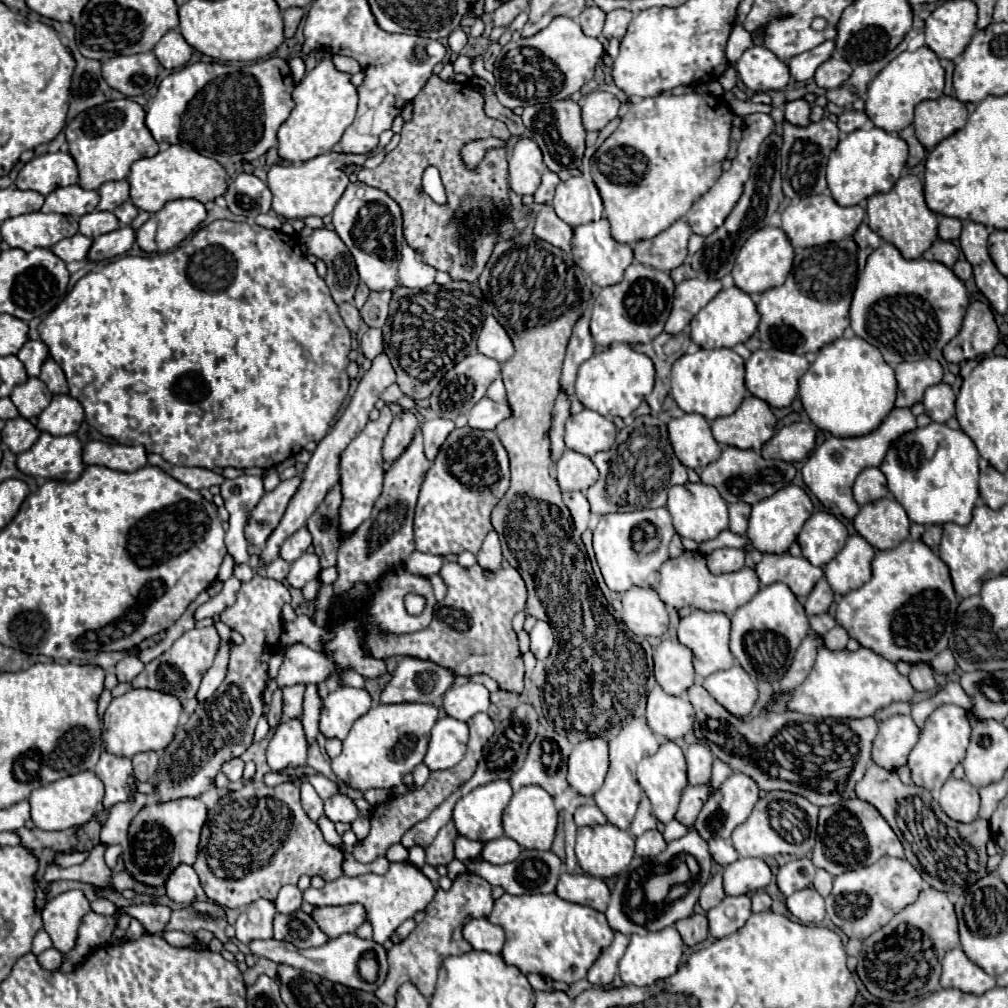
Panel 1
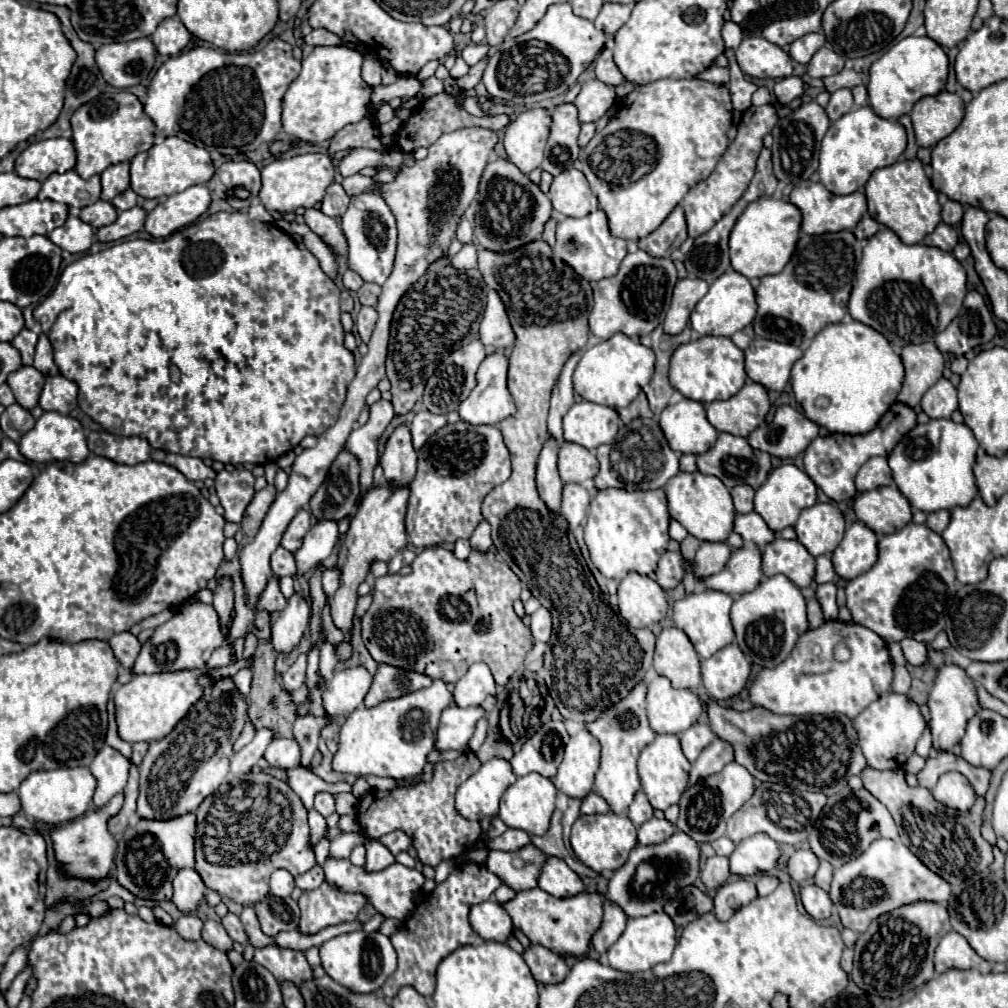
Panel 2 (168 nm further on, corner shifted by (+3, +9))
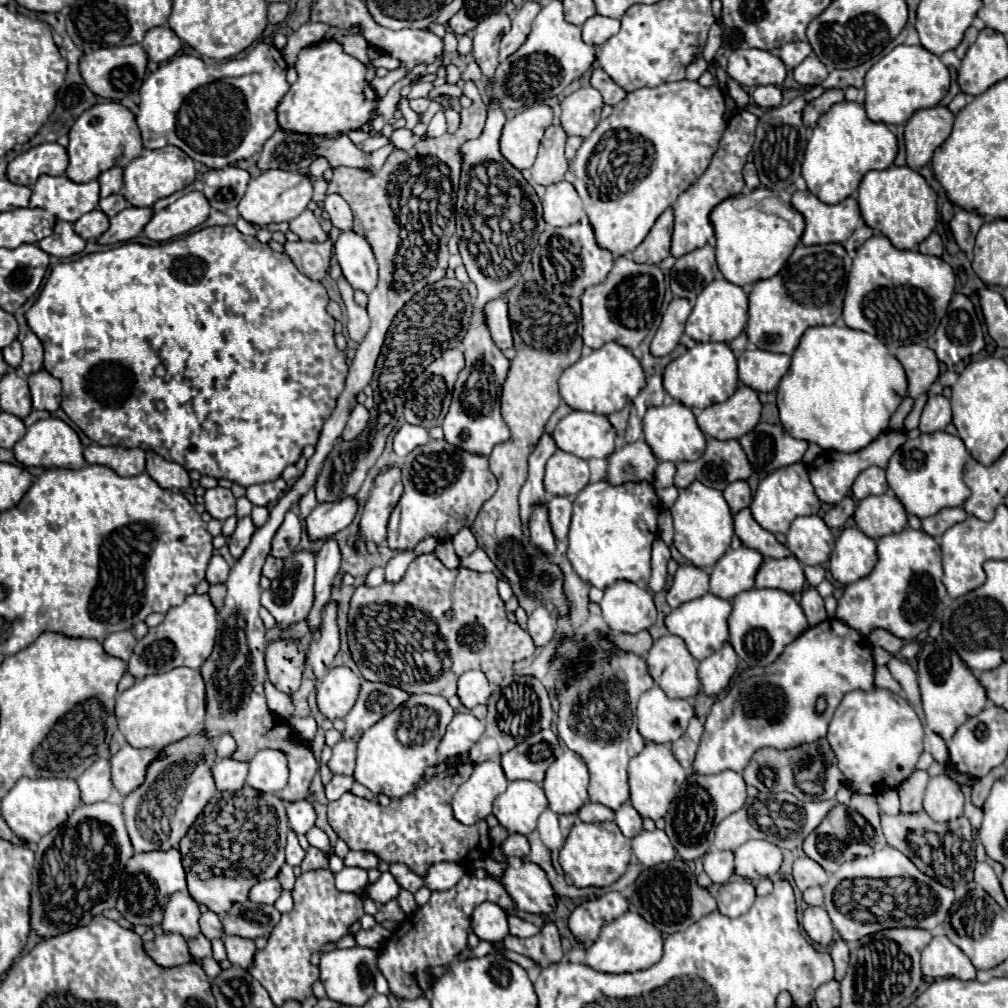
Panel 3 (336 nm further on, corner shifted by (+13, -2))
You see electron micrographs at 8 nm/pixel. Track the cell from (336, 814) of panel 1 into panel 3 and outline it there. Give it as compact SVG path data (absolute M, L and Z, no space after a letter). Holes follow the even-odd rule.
M300 800L300 802L288 804L286 806L286 814L288 814L288 822L290 822L292 832L298 834L298 836L306 834L314 826L314 820L316 820L314 806L308 800Z

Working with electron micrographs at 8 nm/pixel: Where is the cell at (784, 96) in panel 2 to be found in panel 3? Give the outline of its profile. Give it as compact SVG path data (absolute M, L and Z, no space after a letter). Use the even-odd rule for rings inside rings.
M758 86L752 94L752 100L760 106L760 108L774 108L782 102L782 92L778 86Z

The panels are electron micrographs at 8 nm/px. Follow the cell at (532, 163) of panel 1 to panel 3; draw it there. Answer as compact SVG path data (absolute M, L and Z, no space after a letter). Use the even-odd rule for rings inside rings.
M534 104L520 110L514 118L504 124L500 150L518 170L530 168L534 164L544 130L552 124L554 112L548 104Z

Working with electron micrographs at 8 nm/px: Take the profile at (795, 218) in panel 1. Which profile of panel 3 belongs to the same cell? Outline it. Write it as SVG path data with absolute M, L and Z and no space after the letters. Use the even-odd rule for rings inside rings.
M794 192L790 204L802 212L806 220L806 230L802 242L806 246L812 244L830 244L830 242L846 242L846 238L860 224L860 208L856 198L846 198L840 204L824 204L812 192Z

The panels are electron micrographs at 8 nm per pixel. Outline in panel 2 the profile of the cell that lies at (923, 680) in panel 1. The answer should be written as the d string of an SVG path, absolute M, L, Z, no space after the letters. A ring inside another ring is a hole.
M904 639L904 641L900 641L900 647L902 647L904 657L906 657L906 661L908 661L910 665L920 667L920 665L926 663L928 657L926 657L926 645L924 645L924 643L912 641L912 639Z

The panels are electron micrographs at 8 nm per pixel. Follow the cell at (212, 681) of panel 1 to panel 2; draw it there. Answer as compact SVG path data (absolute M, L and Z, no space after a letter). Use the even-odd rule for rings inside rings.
M224 577L218 579L218 591L214 595L214 609L218 611L220 625L222 625L222 635L228 635L228 619L234 609L234 591L232 591L232 579Z

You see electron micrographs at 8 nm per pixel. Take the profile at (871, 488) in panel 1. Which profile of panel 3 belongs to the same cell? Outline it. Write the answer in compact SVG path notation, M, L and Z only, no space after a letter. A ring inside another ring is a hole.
M870 466L868 470L864 470L858 478L856 478L856 482L854 482L854 486L852 486L852 496L856 498L856 500L862 500L862 498L866 498L866 496L870 496L870 494L884 494L888 490L888 482L886 482L886 472L884 472L884 468L880 468L880 466Z

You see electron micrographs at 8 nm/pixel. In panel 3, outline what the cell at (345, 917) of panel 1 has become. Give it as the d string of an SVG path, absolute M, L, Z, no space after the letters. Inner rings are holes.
M312 870L298 876L292 888L292 898L294 908L282 914L280 922L268 936L266 948L256 952L254 968L250 970L250 974L268 990L276 1006L282 1006L286 1000L304 1002L312 996L310 988L318 980L320 970L310 962L310 956L322 948L322 944L338 942L346 936L348 928L364 914L360 896L336 890L334 874L330 870Z

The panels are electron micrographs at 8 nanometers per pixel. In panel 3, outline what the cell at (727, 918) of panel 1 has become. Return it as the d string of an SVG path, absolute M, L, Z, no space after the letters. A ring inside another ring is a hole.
M732 880L718 890L718 910L730 918L744 914L756 900L754 884L748 880Z

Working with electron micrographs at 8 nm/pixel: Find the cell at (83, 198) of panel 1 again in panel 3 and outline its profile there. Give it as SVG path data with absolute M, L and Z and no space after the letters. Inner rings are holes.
M42 174L32 190L30 208L42 208L64 222L74 222L78 216L98 208L100 186L98 180L78 184L68 176Z

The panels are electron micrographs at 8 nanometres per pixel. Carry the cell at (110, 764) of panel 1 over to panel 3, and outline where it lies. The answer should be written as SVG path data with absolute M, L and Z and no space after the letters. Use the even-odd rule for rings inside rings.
M104 758L96 760L90 768L86 768L86 772L80 778L76 778L76 784L80 784L82 800L86 804L108 800L108 796L112 792L110 762Z

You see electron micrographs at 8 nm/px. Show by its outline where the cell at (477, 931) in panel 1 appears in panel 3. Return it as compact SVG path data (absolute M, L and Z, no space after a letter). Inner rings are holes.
M482 902L480 906L474 908L472 930L480 940L502 942L508 934L506 912L494 902Z

